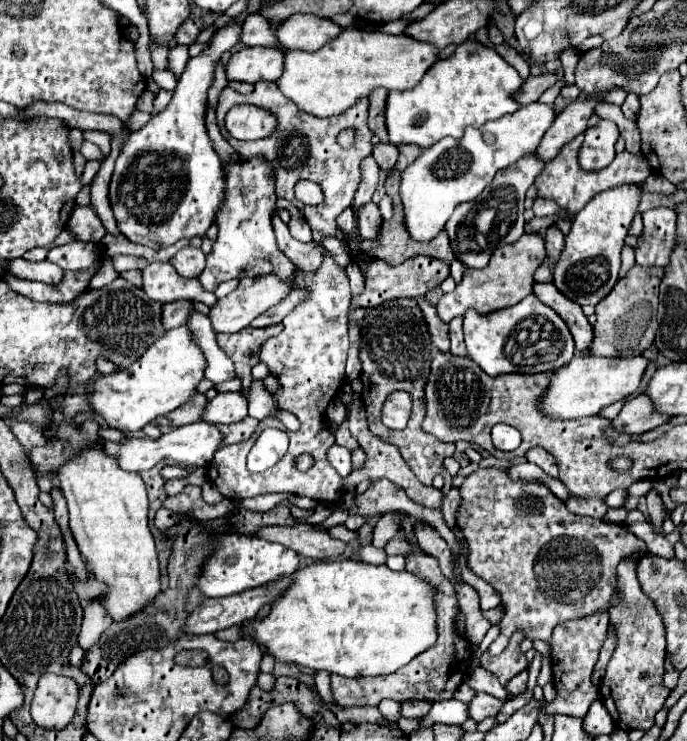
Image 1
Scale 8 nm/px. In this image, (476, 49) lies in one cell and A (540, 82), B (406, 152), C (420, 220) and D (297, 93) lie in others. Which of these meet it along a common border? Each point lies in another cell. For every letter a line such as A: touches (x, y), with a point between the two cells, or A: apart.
A: touches (514, 93)
B: touches (410, 144)
C: touches (469, 126)
D: touches (417, 82)

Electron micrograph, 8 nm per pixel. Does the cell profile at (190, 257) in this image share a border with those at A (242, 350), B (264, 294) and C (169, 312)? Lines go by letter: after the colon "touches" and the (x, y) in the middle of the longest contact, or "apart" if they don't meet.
A: apart
B: apart
C: apart

